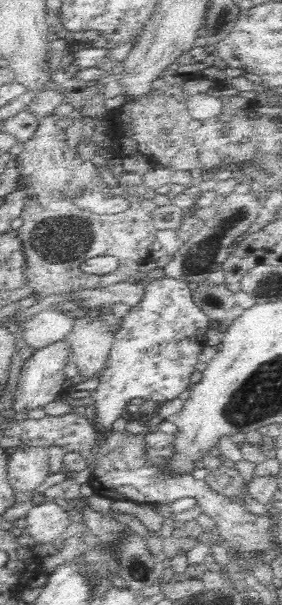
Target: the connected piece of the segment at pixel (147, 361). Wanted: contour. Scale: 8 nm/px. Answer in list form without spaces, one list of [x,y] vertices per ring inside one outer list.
[[[159,259],[146,269],[144,294],[139,301],[131,307],[115,310],[120,316],[120,328],[115,330],[113,347],[111,348],[107,365],[101,370],[99,384],[96,391],[86,399],[95,409],[94,421],[99,430],[112,430],[112,423],[126,414],[128,402],[145,401],[168,402],[174,398],[184,397],[200,374],[200,354],[206,346],[214,346],[214,322],[200,310],[193,301],[192,287],[186,279],[172,278],[164,274],[163,265]]]

